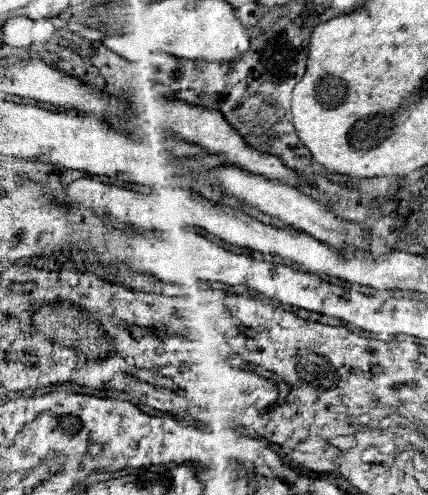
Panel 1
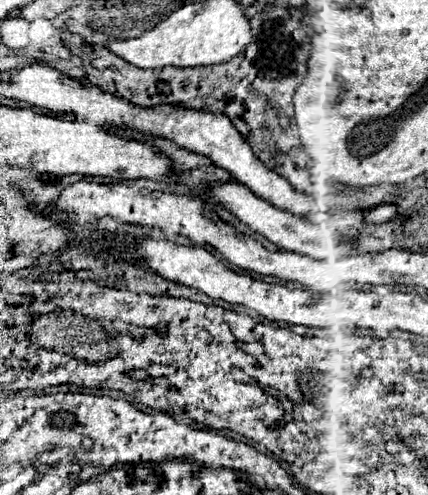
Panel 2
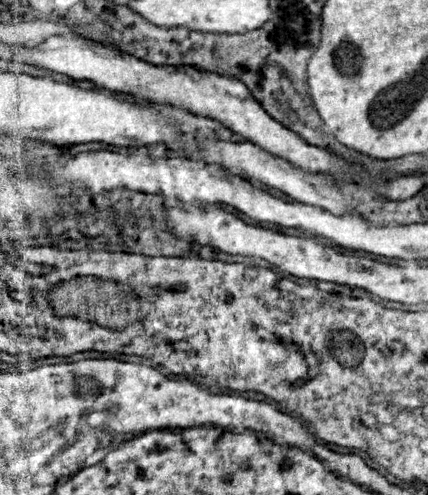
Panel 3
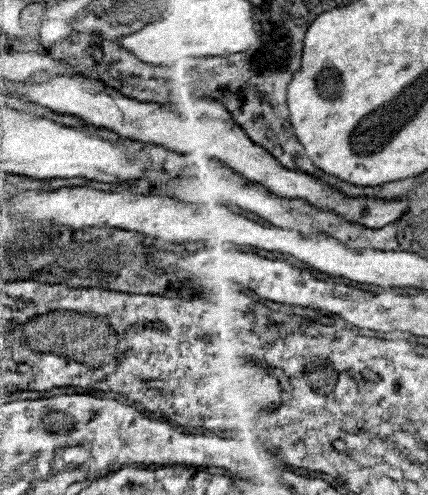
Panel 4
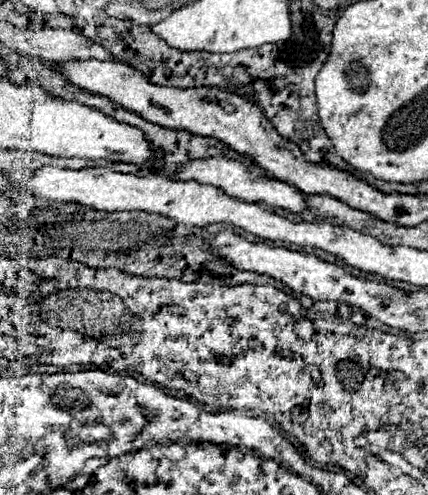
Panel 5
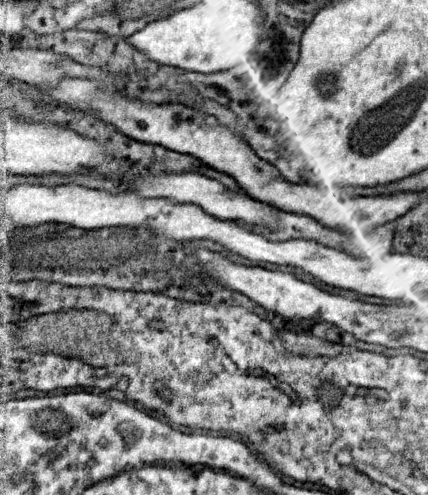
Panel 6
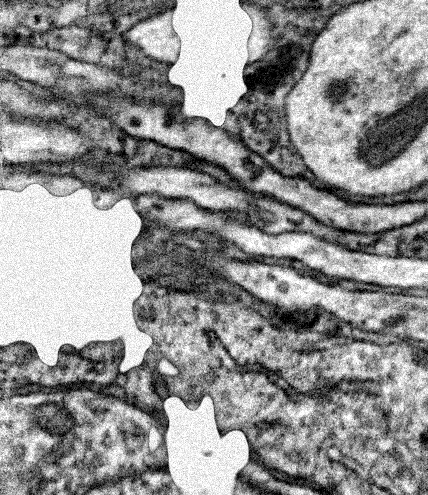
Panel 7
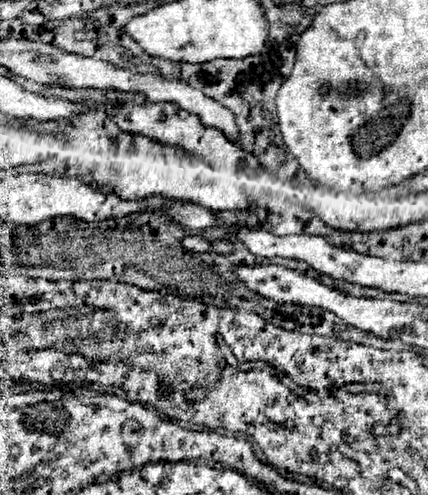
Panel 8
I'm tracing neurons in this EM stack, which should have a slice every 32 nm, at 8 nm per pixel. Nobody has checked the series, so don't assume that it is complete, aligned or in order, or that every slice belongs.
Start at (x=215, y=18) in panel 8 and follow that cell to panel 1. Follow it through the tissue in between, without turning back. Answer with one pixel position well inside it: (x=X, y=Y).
(x=187, y=27)

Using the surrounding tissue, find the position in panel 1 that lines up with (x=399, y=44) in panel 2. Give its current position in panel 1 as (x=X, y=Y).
(x=396, y=40)

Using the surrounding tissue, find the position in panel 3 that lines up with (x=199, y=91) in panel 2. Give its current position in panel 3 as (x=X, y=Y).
(x=214, y=56)

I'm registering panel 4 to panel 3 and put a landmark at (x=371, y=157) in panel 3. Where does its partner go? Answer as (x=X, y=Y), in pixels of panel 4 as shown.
(x=349, y=184)

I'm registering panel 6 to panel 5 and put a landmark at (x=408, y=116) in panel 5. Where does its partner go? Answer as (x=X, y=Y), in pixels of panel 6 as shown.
(x=375, y=121)

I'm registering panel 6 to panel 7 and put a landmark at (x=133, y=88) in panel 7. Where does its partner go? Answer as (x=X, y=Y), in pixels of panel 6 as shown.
(x=140, y=92)

